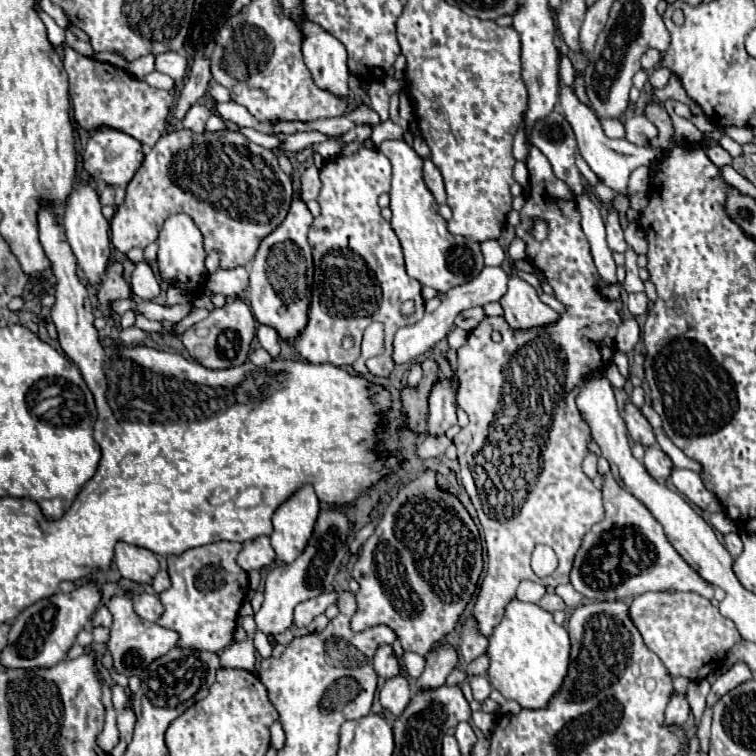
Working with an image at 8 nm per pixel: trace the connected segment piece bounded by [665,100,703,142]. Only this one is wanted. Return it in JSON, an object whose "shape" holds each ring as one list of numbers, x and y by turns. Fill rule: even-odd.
{"shape":[[667,100,665,102,665,108,667,108,667,112,669,112,669,116,671,116,673,124,675,124,675,138,677,138,677,142,699,142,703,138,703,132,693,122,677,116,673,112,673,106,675,106,675,100]]}

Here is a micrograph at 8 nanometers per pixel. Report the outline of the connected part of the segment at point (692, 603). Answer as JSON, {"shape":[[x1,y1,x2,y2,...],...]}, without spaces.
{"shape":[[693,592,681,594,641,594,629,602,629,618,643,636,645,646,655,652,671,676,703,680,723,666,725,652,741,640,731,620,723,618,719,608]]}

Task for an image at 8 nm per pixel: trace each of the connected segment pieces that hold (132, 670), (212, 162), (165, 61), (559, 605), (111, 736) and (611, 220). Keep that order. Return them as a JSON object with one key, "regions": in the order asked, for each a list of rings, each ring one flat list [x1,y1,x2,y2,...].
{"regions":[[[127,594,125,598,111,598,111,602,109,602,109,610,113,614,113,626,111,626,111,636,109,636,107,648,113,654,115,672,123,674,127,678,139,676,153,660,167,654,179,640,177,632,139,618,133,612,133,600,131,598,133,598,133,594]],[[173,130,165,134,143,158,139,170,127,186,125,202,117,208,111,220,111,242,117,250,129,252,133,246,145,248,157,240,163,222,171,214,187,214,193,218,195,226,201,230,205,238,205,252,217,250,221,254,219,264,225,270,247,266,261,240,271,234,287,216,293,198,293,182,291,176,285,174,279,166,277,154,267,150,251,140,247,140,237,130,221,130,221,132,191,132,191,130]],[[165,52,165,54,157,56,155,70,169,74,173,80,183,80,183,76,187,72,187,60,177,52]],[[545,594,541,600,539,600,539,606,549,610,549,612,555,612,555,610,567,610,565,602,557,596,557,594]],[[107,712,105,714,105,728,103,728,103,732,99,734,99,738,97,738,97,742,99,742,99,746,105,750,105,752,111,752,115,746,117,746,117,742,119,742,119,730,117,730,117,726,115,726,115,712]],[[611,210,609,218,607,218,607,244,613,252,621,252,621,254,625,254,625,250,629,248,625,238,623,238,623,230,621,230,621,224,619,224,617,210]]]}

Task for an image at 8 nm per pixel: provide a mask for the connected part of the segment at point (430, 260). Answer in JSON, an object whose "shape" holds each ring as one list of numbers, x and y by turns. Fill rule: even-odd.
{"shape":[[403,140,383,142,381,152,393,164,393,186,389,192,393,210,391,226,401,240,407,274,421,282,421,286,435,288,439,294,473,280,485,268,481,248,475,242,469,244,465,238,449,234,447,222,437,212,433,194,425,190,425,182,421,178,421,158,417,152]]}

